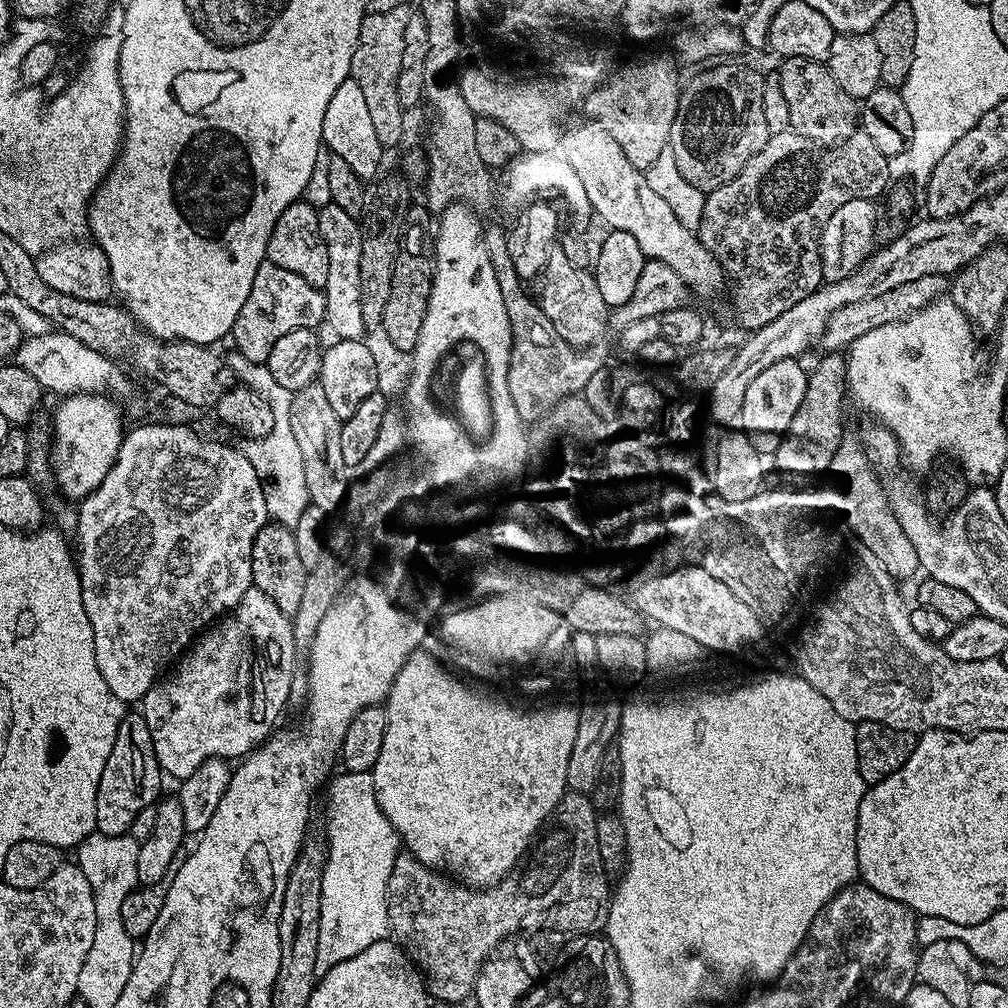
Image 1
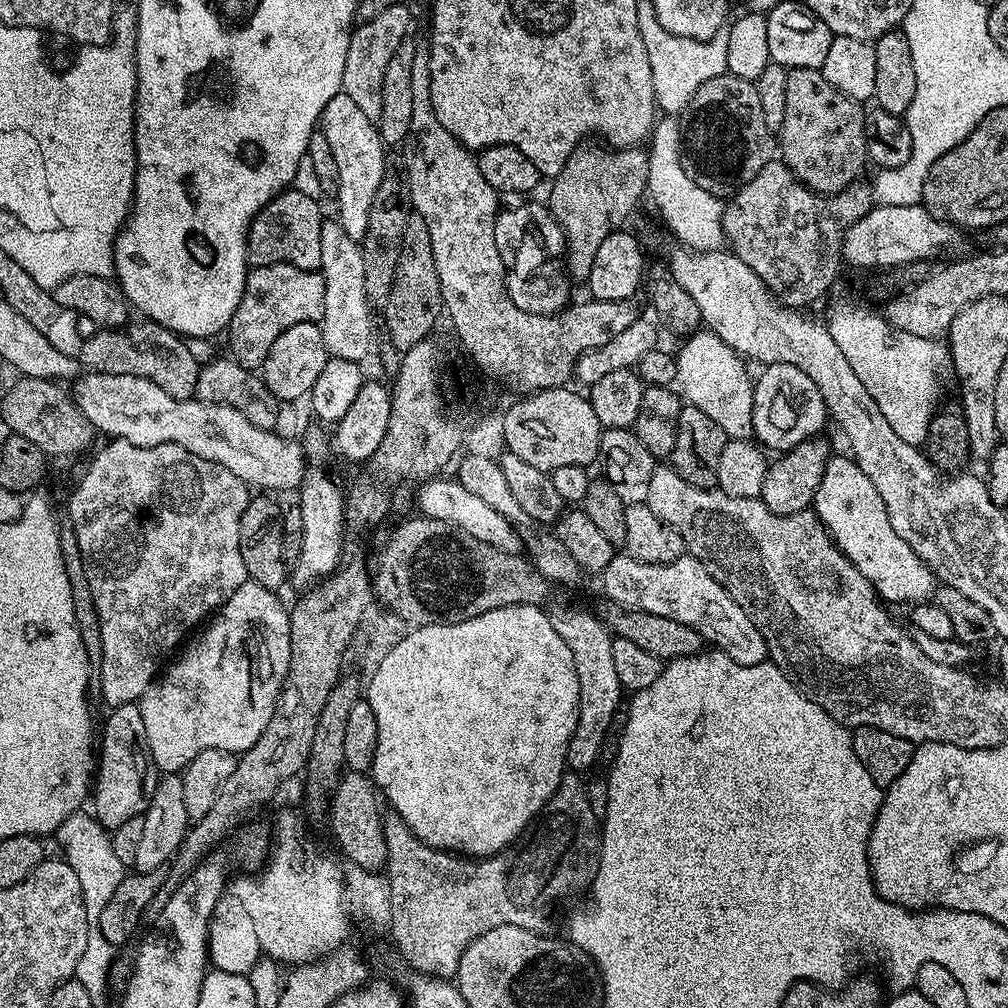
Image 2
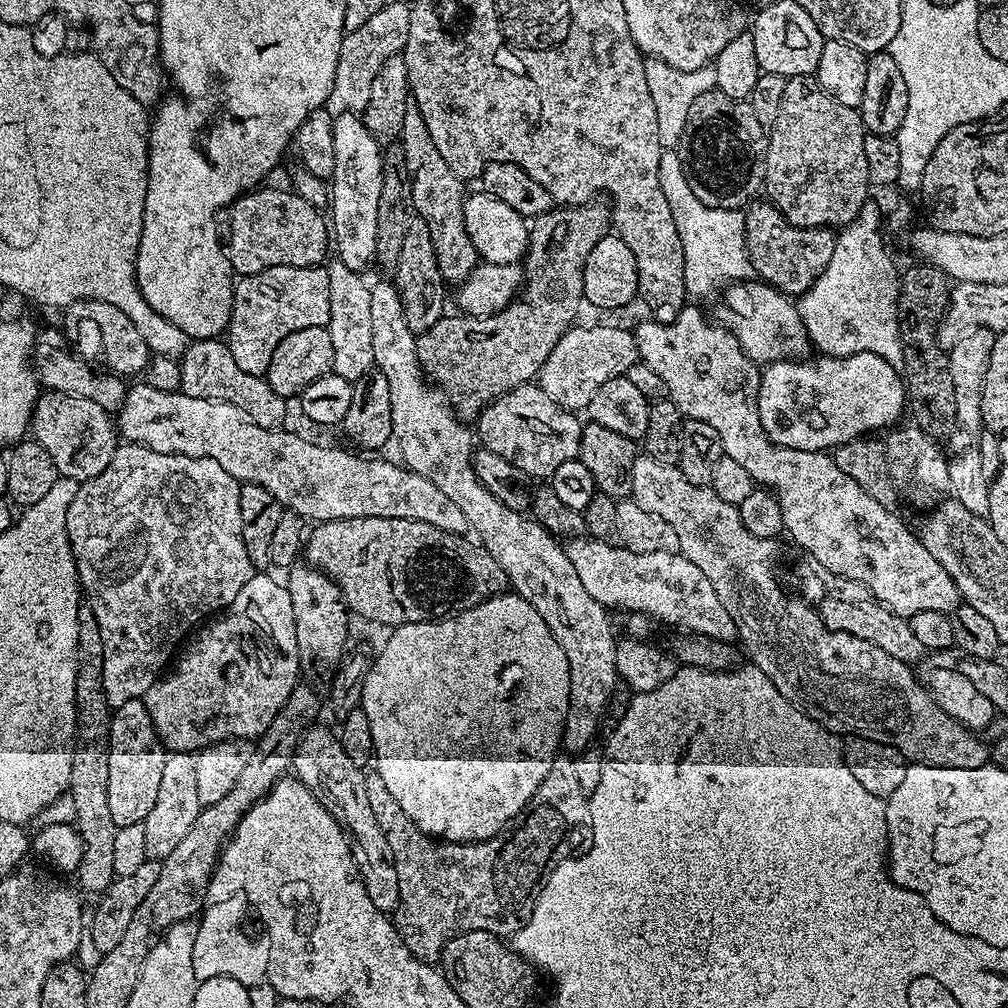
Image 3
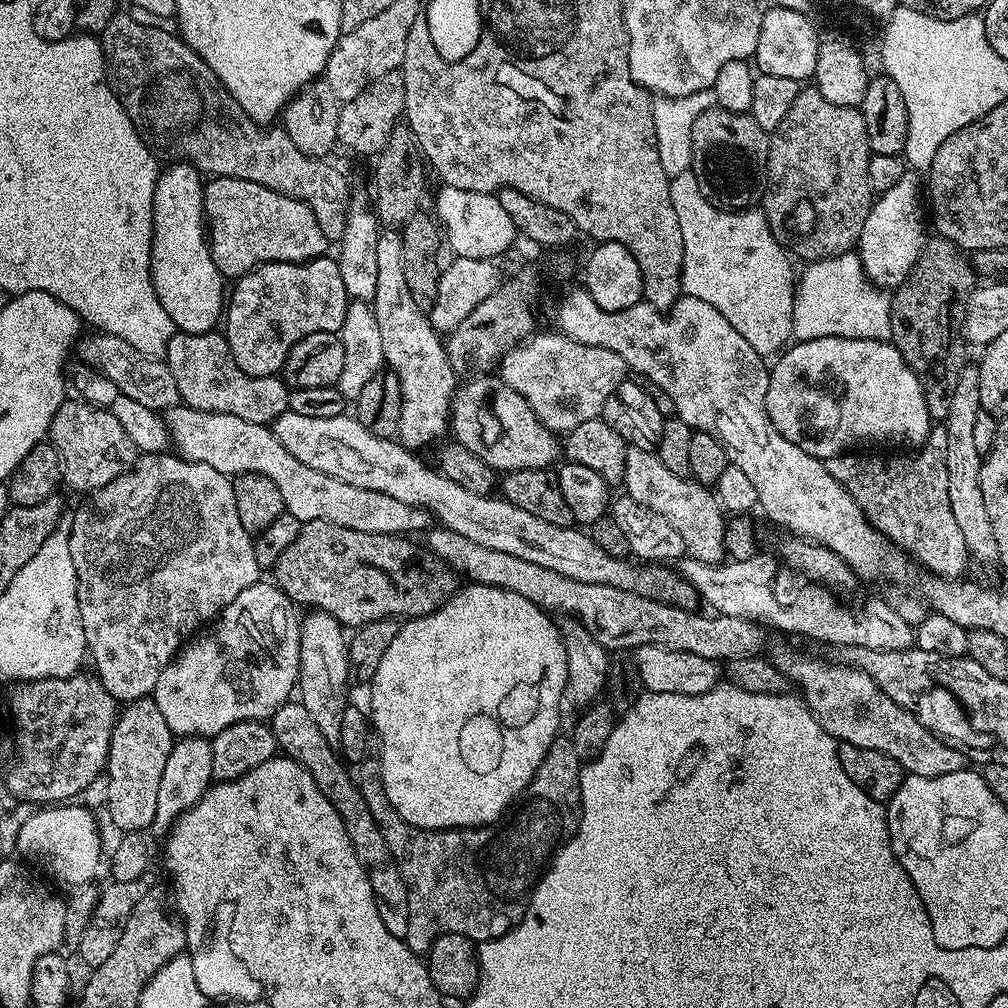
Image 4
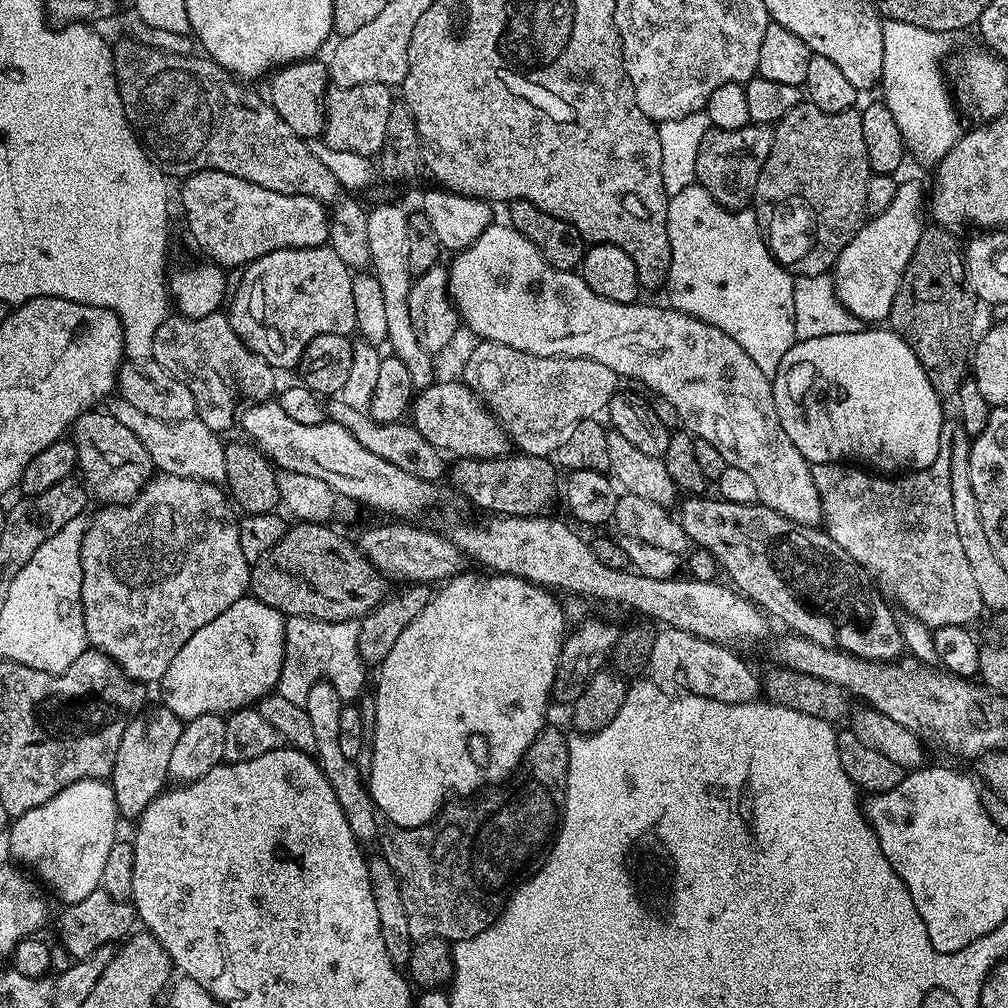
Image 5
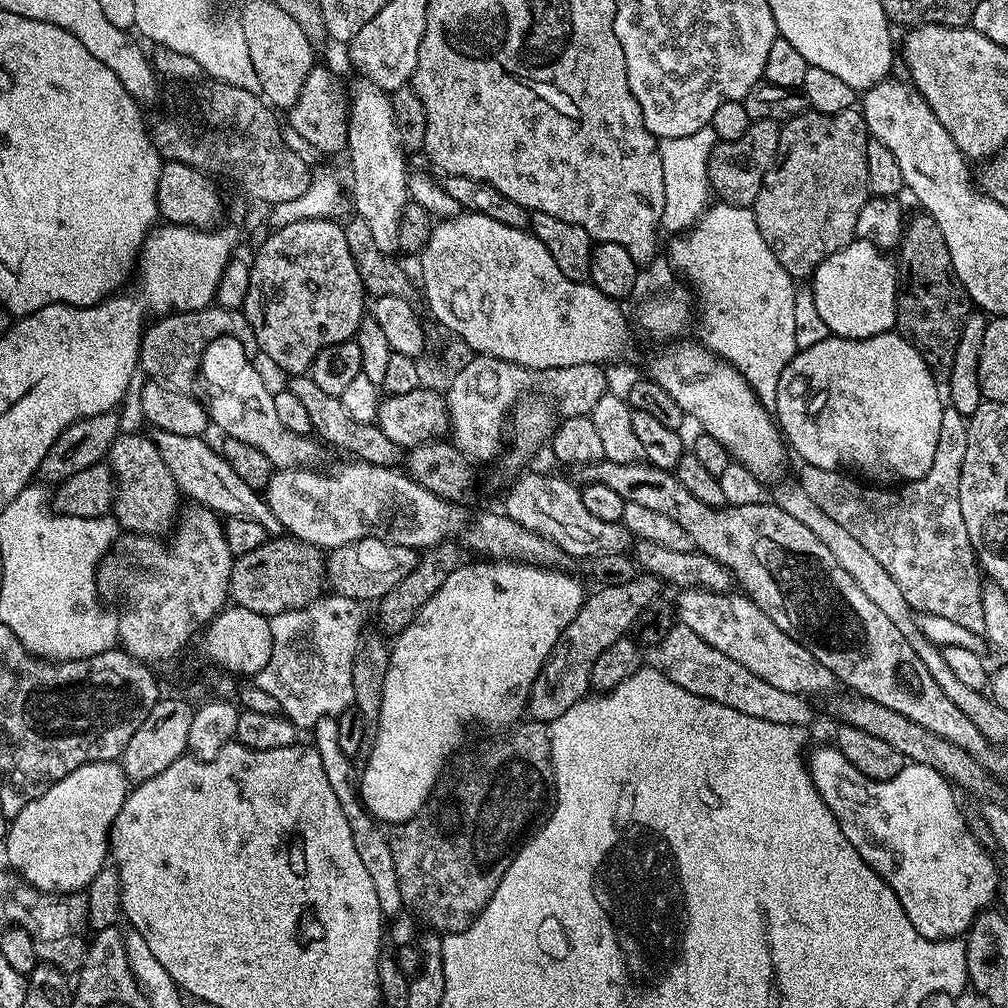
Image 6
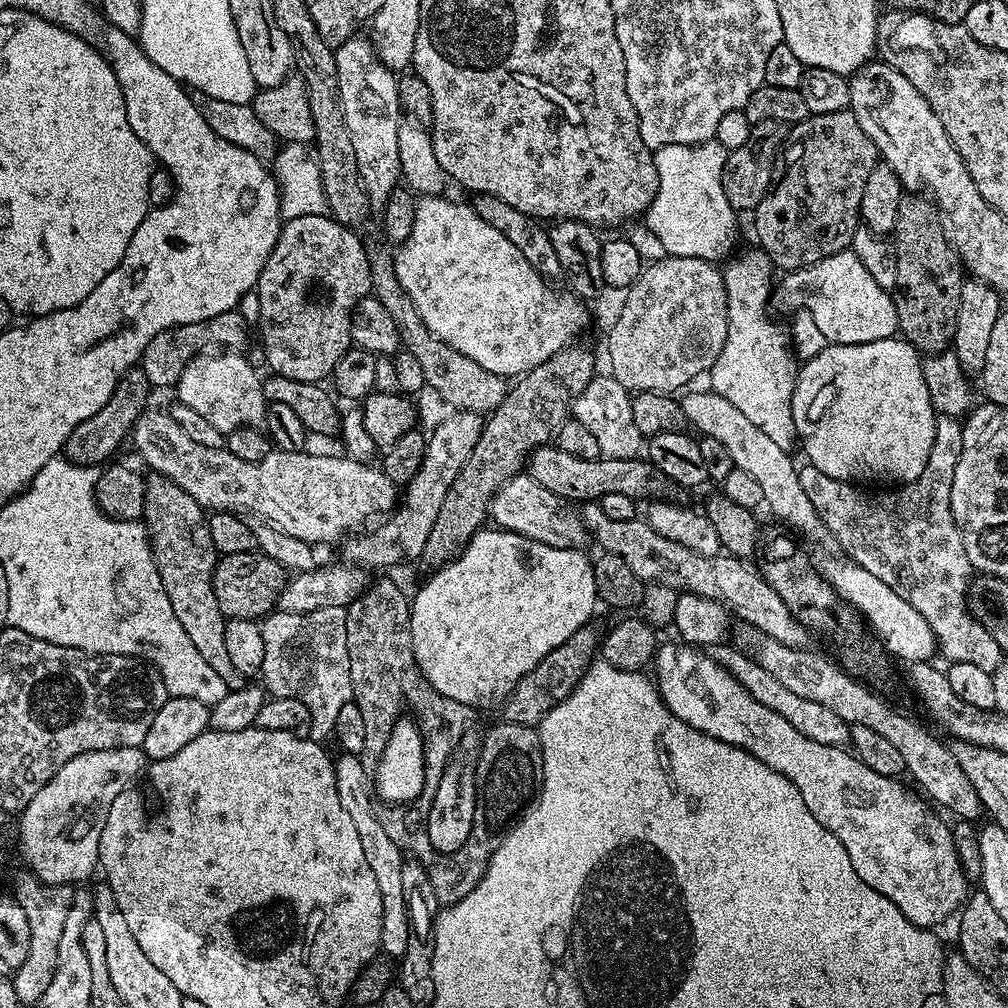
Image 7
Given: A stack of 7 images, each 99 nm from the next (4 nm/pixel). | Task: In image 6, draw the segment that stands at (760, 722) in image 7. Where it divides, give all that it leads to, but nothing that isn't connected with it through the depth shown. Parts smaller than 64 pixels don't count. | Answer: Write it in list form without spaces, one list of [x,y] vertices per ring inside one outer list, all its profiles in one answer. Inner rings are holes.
[[[834,746],[818,749],[807,757],[806,763],[818,794],[831,810],[842,834],[846,834],[850,846],[854,846],[864,861],[888,883],[890,890],[898,894],[898,902],[902,902],[902,910],[906,910],[906,918],[910,918],[914,930],[920,928],[924,936],[967,933],[976,917],[993,907],[1002,883],[1000,872],[991,854],[968,829],[964,812],[956,801],[957,789],[945,776],[938,774],[938,770],[908,762],[894,778],[871,780],[858,766],[850,766]]]

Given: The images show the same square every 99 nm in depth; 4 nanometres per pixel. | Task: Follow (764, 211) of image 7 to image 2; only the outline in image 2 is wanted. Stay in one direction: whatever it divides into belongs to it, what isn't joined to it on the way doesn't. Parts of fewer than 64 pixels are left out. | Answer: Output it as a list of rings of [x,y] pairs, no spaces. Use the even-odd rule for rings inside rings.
[[[789,68],[786,78],[786,118],[778,133],[778,152],[782,163],[796,179],[810,190],[821,195],[835,195],[851,187],[861,179],[860,171],[868,160],[868,139],[864,133],[865,109],[846,94],[834,90],[826,82],[823,71],[819,68]]]

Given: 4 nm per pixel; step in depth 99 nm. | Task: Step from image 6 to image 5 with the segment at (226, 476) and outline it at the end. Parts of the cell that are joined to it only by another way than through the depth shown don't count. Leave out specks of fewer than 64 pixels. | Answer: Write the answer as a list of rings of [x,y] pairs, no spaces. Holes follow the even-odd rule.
[[[124,404],[122,419],[126,430],[134,430],[138,442],[146,446],[152,459],[153,469],[166,476],[178,478],[194,478],[207,480],[210,484],[223,485],[226,481],[226,458],[224,457],[225,441],[217,433],[206,426],[199,418],[174,422],[162,422],[158,418],[150,418],[150,414],[142,414],[135,406]]]

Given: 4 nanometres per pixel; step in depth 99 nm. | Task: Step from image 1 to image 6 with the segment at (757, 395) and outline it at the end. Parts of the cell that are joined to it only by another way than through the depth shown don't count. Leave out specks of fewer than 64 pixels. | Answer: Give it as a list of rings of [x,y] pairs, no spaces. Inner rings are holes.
[[[899,334],[866,337],[865,340],[829,338],[799,349],[786,370],[782,370],[774,419],[791,451],[793,448],[805,464],[822,466],[831,472],[847,470],[876,486],[909,484],[920,480],[930,466],[934,466],[946,407],[941,385],[939,388],[936,383],[937,377],[928,369],[916,347]]]

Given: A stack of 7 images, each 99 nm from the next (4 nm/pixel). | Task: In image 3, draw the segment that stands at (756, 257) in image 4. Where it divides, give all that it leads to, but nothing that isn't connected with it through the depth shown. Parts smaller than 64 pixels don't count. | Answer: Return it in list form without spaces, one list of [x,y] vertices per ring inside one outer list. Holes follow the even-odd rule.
[[[661,151],[660,181],[662,194],[666,194],[666,202],[670,202],[670,210],[678,226],[678,238],[682,238],[684,277],[689,297],[708,296],[716,291],[719,293],[735,281],[749,279],[754,271],[752,259],[748,256],[745,213],[734,208],[706,206],[706,202],[702,202],[698,194],[694,194],[681,157],[675,151]]]

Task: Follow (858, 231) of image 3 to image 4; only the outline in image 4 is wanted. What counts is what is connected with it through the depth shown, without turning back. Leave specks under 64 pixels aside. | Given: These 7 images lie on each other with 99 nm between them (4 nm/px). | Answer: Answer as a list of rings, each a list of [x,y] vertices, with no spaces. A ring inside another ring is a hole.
[[[843,252],[805,268],[798,276],[792,311],[792,334],[797,341],[826,337],[887,341],[891,337],[891,301],[868,279],[859,253]]]

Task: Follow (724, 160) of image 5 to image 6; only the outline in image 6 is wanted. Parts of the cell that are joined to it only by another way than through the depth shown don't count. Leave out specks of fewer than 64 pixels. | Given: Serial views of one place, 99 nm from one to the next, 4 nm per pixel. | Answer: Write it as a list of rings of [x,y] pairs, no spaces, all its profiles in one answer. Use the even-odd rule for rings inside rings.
[[[753,120],[742,138],[717,142],[708,163],[708,183],[717,201],[739,208],[752,207],[770,166],[776,163],[780,129],[775,120]]]

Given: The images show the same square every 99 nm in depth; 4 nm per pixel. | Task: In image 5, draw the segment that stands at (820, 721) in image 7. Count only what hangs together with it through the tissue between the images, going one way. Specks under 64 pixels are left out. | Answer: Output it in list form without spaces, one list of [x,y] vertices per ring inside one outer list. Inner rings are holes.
[[[661,627],[654,638],[654,650],[650,653],[650,679],[663,692],[671,692],[677,696],[701,696],[718,702],[745,704],[761,695],[762,680],[732,650],[715,640],[703,640],[701,636],[695,636],[686,630]]]

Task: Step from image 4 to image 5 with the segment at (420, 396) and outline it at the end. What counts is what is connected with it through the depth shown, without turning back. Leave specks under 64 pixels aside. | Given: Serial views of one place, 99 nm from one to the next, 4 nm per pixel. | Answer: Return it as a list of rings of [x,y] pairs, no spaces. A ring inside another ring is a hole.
[[[380,202],[368,213],[368,233],[370,241],[370,271],[378,278],[378,286],[382,286],[382,295],[386,298],[386,341],[391,355],[406,362],[406,370],[410,370],[412,387],[423,390],[433,383],[432,360],[430,353],[423,348],[419,335],[415,332],[414,322],[411,321],[408,295],[414,281],[414,273],[410,266],[410,234],[408,233],[407,211],[403,212],[393,202]]]

